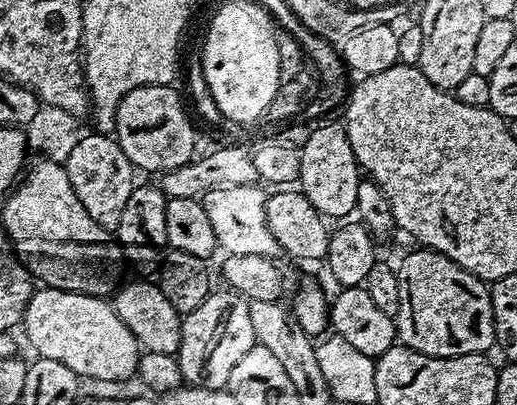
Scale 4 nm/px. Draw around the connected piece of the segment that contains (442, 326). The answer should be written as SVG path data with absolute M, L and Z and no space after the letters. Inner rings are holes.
M421 246L416 250L418 252L407 253L401 264L396 265L399 282L399 310L395 317L397 340L428 356L488 353L497 338L490 285L432 248Z

